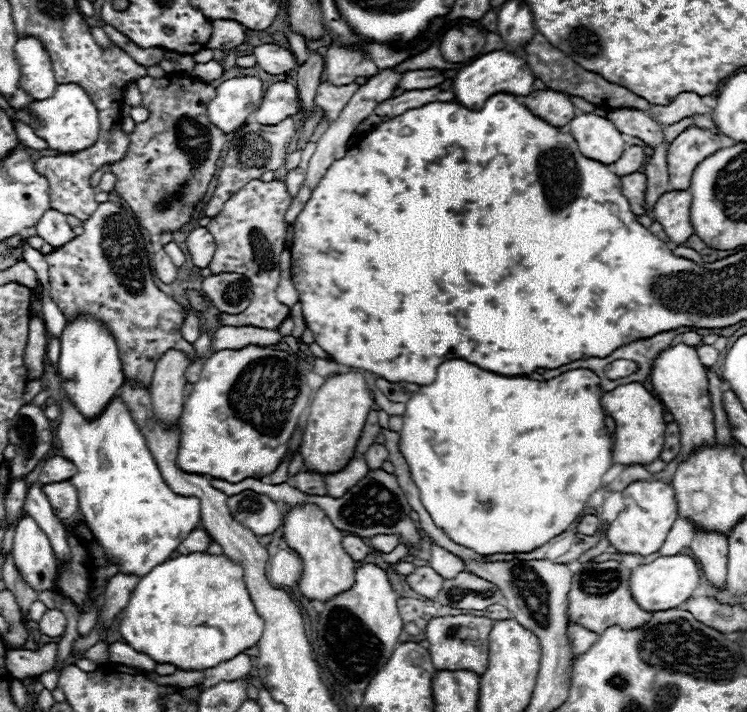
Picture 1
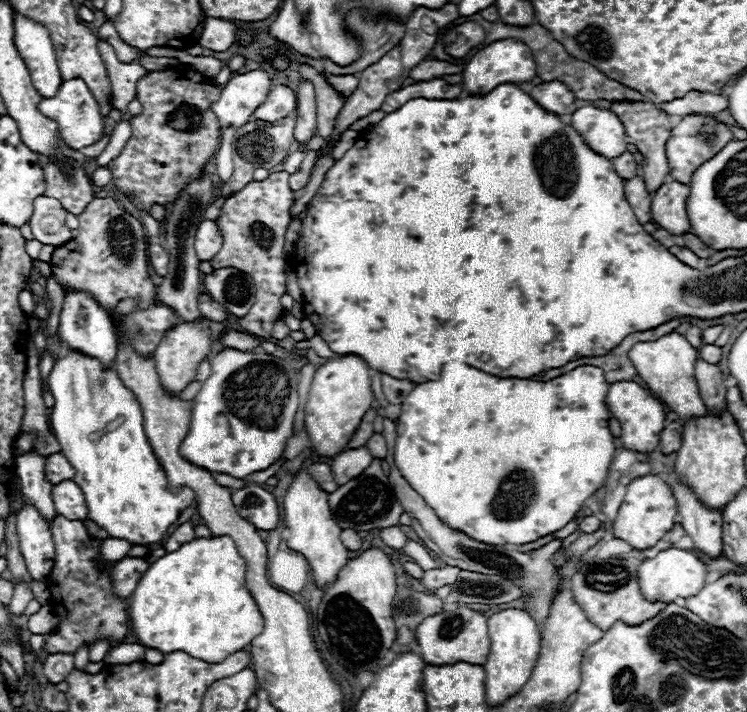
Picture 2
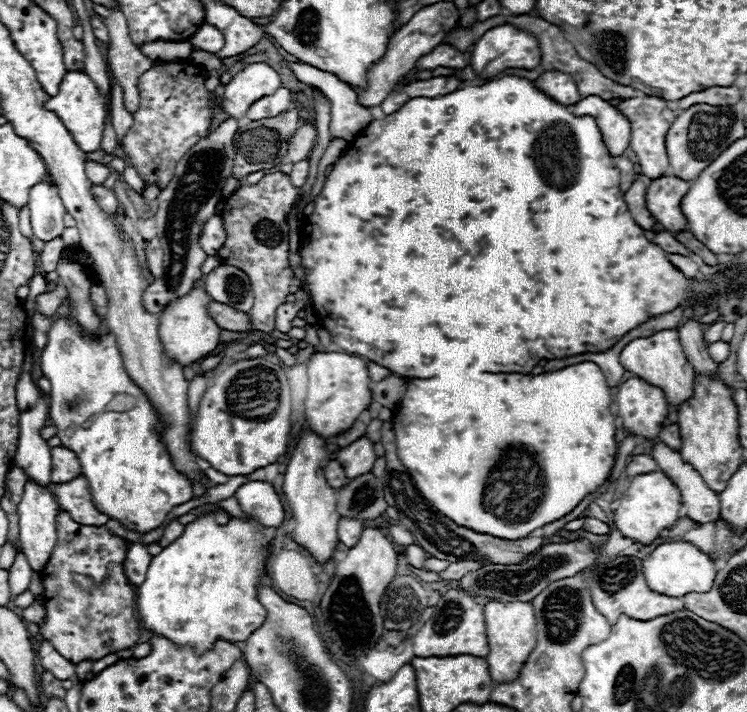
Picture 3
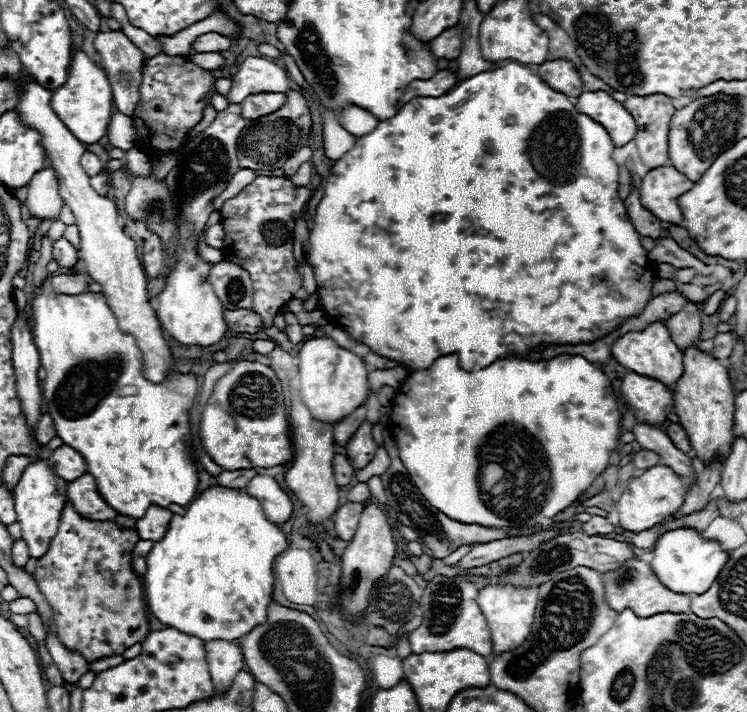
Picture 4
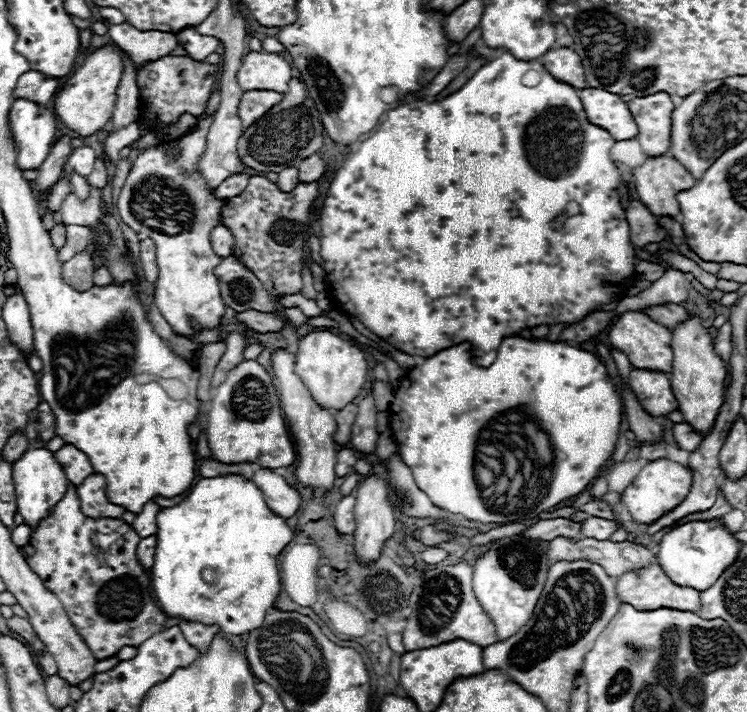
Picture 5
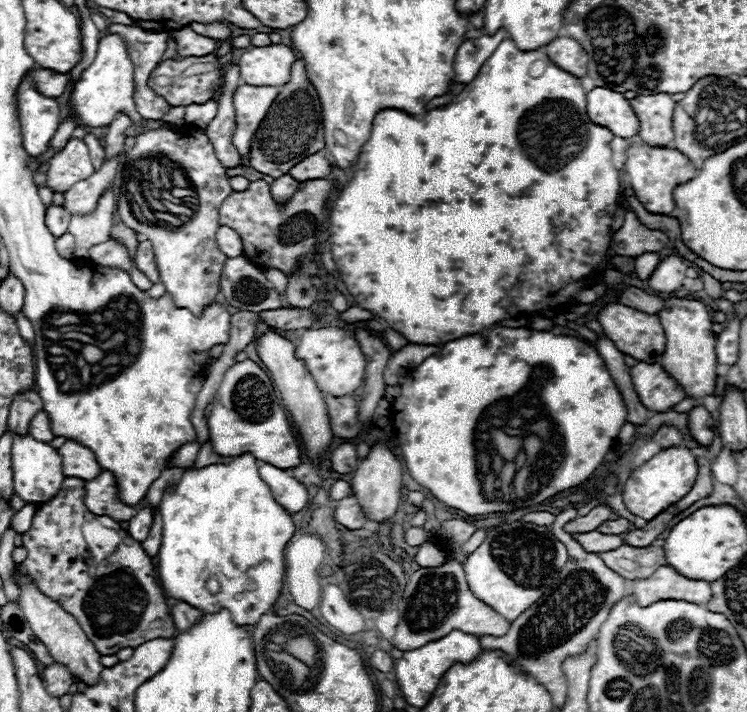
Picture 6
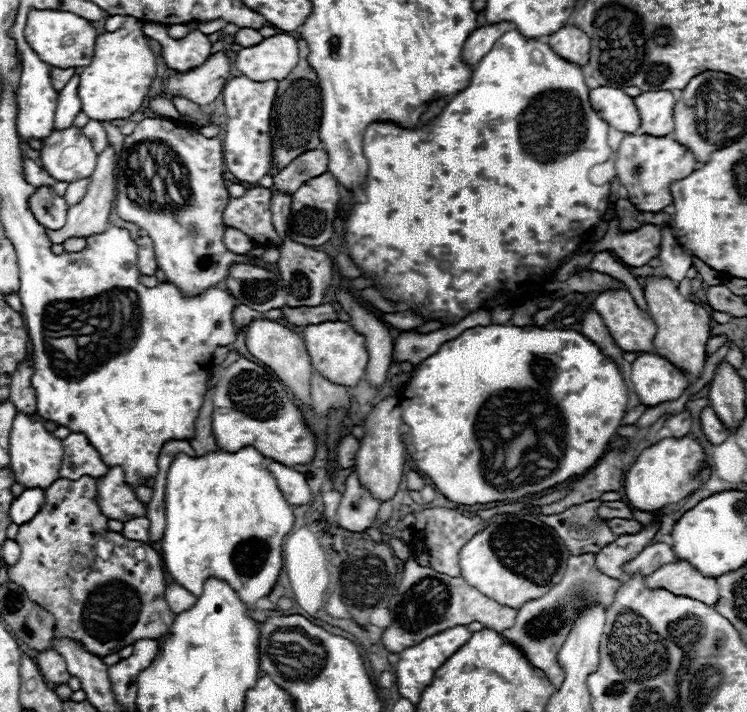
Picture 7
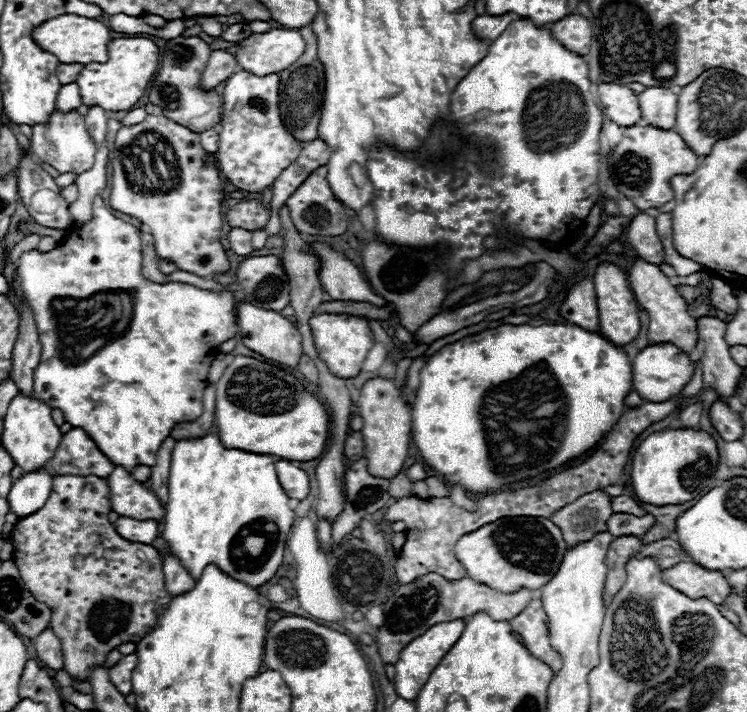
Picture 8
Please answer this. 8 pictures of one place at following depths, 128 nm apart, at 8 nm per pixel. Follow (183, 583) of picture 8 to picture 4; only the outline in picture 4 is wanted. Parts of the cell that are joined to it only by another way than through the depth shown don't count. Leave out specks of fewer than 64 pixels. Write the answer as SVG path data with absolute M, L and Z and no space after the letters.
M208 640L204 642L208 672L214 682L214 690L220 692L232 684L234 676L246 666L240 646L226 640Z

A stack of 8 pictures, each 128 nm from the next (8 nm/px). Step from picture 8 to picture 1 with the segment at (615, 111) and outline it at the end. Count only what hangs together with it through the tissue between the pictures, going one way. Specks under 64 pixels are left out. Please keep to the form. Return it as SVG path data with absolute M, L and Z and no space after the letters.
M578 114L562 127L562 131L578 140L578 148L584 156L602 164L616 162L626 148L622 132L608 118L598 114Z

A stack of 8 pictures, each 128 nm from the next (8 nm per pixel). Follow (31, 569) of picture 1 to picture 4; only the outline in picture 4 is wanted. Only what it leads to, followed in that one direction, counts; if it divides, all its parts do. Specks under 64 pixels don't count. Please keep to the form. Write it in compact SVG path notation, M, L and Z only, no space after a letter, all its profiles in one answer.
M46 458L34 460L26 466L26 470L20 476L20 482L14 488L14 506L18 514L18 522L22 526L22 538L28 544L30 556L40 558L46 554L50 540L54 538L60 522L60 512L66 504L66 486L68 482L54 474Z

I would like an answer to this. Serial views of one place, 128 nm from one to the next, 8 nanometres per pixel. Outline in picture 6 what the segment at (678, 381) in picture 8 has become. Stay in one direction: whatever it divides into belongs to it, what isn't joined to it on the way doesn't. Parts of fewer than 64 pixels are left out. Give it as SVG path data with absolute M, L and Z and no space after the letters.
M638 362L630 368L630 376L640 402L648 410L664 412L686 396L682 386L660 364Z

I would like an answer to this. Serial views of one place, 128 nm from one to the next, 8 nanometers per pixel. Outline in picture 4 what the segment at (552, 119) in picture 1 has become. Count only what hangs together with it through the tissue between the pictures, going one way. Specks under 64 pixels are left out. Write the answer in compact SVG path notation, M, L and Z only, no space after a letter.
M546 60L538 66L538 76L542 76L550 88L566 92L566 96L580 96L584 92L582 78L570 60Z

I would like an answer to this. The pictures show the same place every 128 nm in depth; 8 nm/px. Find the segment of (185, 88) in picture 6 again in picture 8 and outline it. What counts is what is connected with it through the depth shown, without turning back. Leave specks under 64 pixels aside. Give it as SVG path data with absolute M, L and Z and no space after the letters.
M214 50L202 72L202 86L214 88L226 78L230 78L236 70L238 70L238 62L234 54L228 54L224 50Z

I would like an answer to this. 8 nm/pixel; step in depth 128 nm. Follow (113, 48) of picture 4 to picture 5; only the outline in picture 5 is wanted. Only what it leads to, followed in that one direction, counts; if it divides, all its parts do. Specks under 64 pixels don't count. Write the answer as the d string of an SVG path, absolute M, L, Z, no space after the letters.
M122 52L122 58L126 62L126 68L124 68L124 76L116 92L118 100L116 100L114 114L112 114L112 124L110 124L112 130L120 130L140 118L140 90L136 86L136 72L124 52Z

